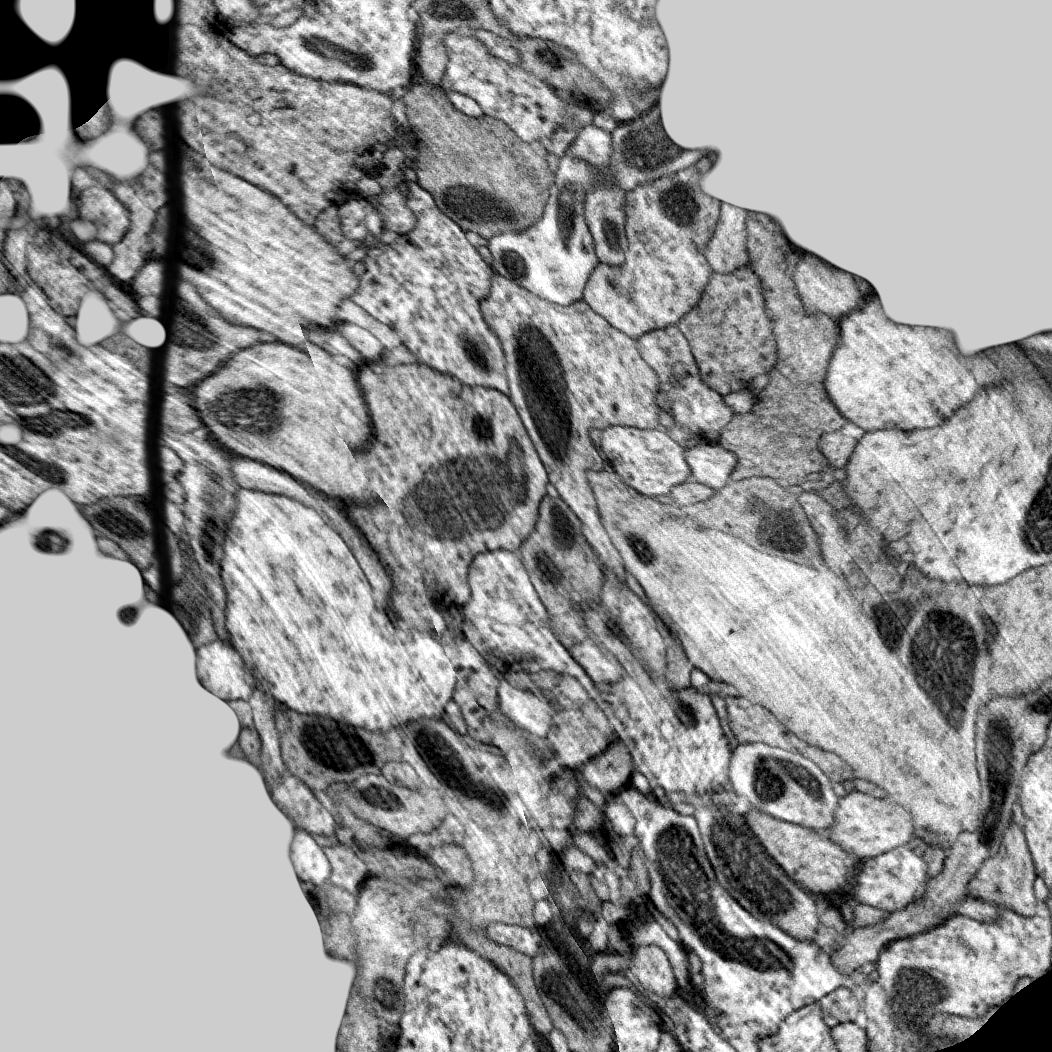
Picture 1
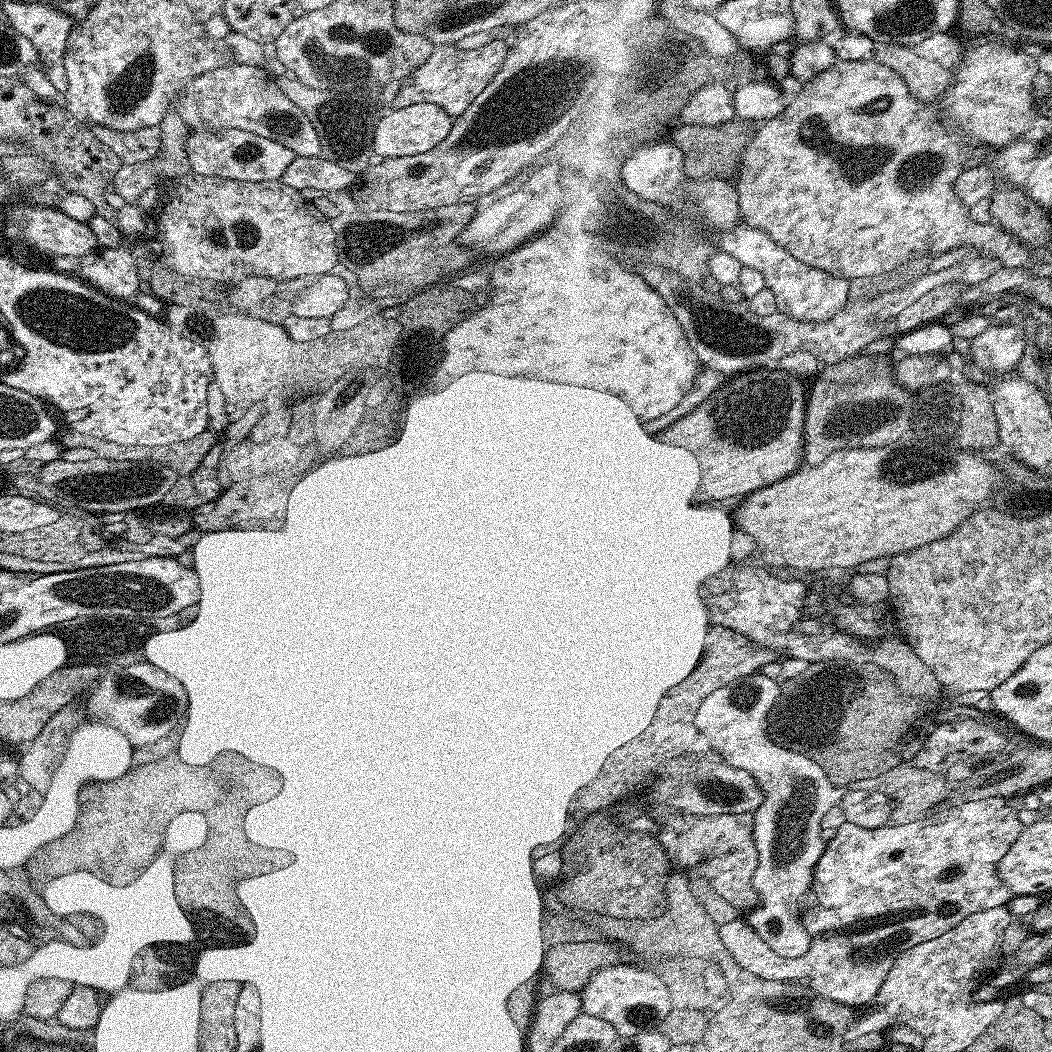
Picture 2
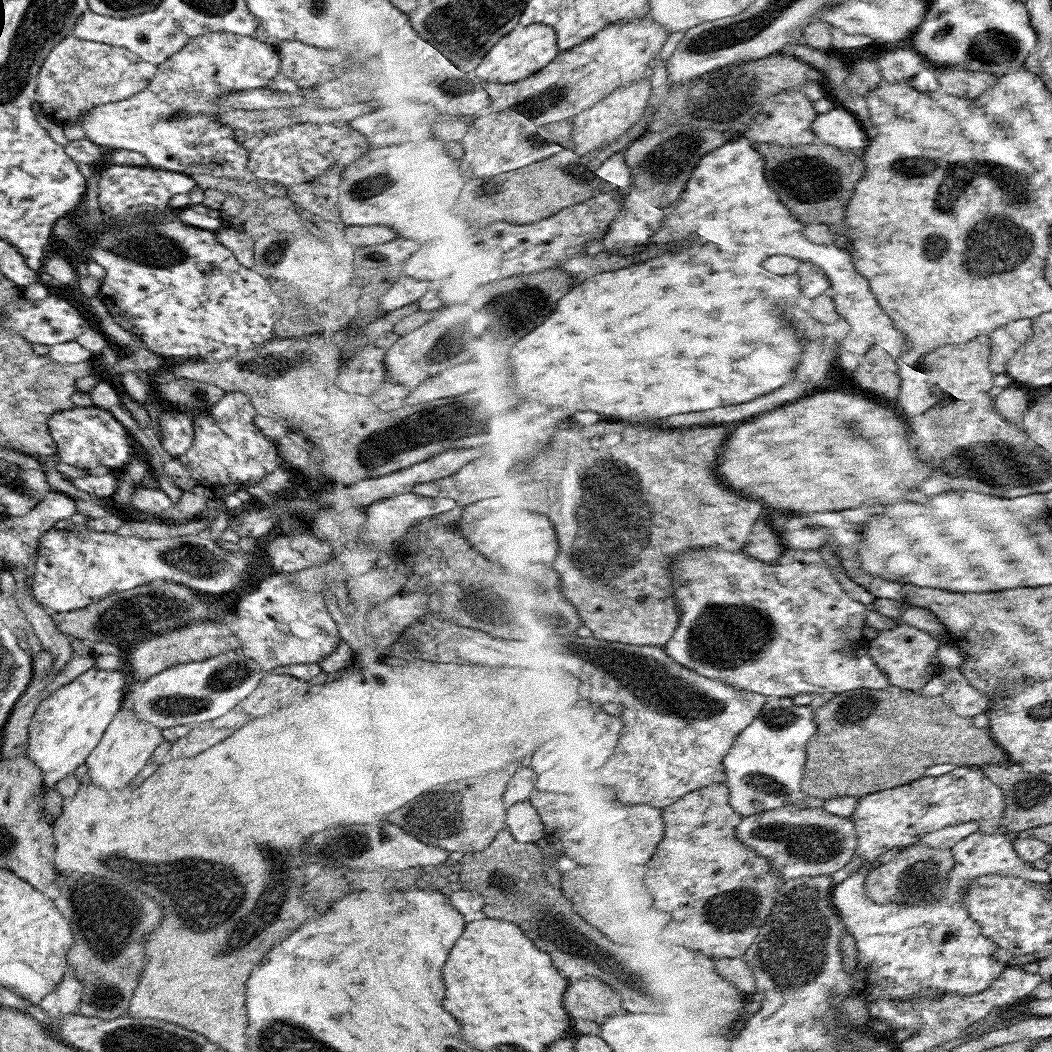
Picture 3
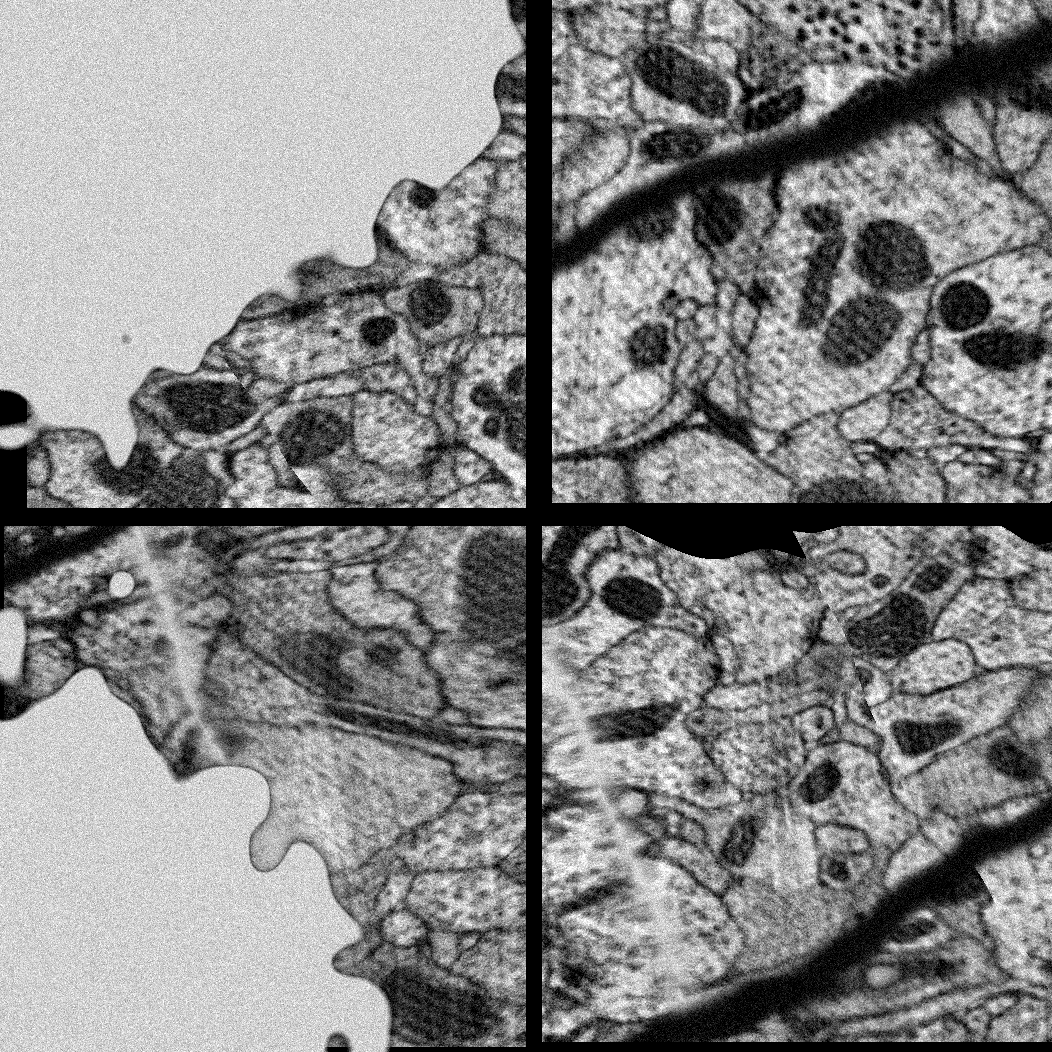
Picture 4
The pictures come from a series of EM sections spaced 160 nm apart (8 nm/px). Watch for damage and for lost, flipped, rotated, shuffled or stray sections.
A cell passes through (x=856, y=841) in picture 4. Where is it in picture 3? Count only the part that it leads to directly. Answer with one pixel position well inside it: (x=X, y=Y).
(x=362, y=236)

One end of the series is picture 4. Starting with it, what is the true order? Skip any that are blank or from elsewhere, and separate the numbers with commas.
4, 3, 1, 2

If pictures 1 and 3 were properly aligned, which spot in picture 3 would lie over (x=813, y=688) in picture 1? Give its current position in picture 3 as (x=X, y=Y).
(x=275, y=756)

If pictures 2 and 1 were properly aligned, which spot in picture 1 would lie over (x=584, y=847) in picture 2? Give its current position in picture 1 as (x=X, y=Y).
(x=709, y=375)

